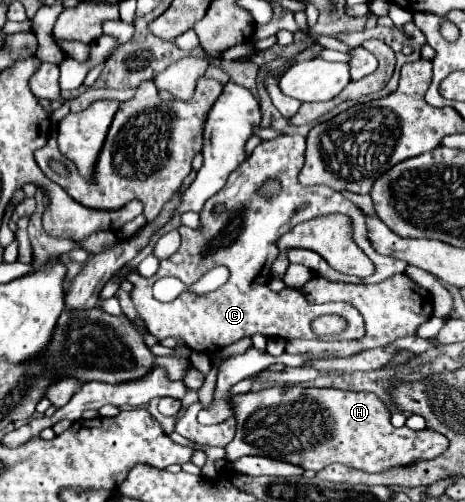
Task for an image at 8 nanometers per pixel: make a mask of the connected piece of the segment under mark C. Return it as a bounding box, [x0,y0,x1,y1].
[129,134,407,354]

